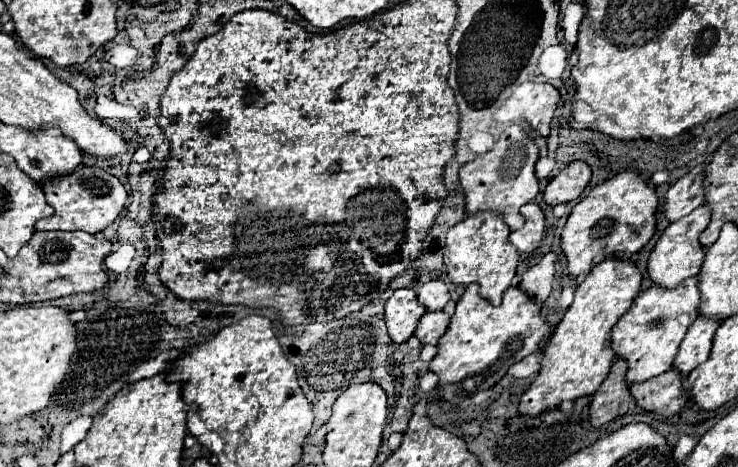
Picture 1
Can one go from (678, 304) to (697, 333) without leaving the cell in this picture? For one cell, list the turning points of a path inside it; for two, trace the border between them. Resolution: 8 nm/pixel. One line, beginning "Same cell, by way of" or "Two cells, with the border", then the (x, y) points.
Two cells, with the border (673, 367), (680, 344), (684, 340), (688, 328), (690, 328), (692, 322), (699, 315)

